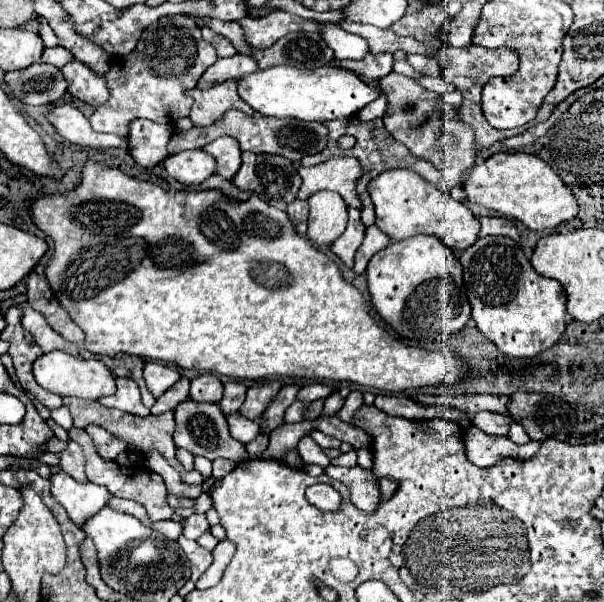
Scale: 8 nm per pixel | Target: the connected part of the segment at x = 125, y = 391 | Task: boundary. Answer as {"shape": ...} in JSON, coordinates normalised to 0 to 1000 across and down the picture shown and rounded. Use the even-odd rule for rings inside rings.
{"shape":[[[192,628],[192,641],[195,641],[192,654],[166,661],[162,668],[179,674],[179,678],[195,678],[195,681],[205,681],[205,684],[222,688],[222,691],[245,691],[248,688],[248,681],[232,664],[232,648],[228,648],[228,638],[222,631]]]}

